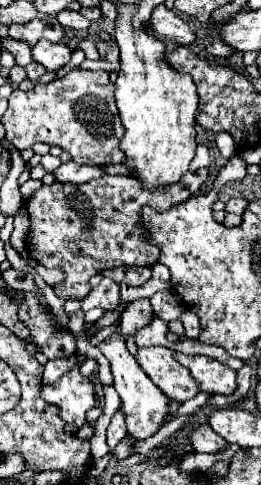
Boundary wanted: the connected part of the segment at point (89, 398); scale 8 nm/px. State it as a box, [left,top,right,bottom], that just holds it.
[41,354,95,428]

